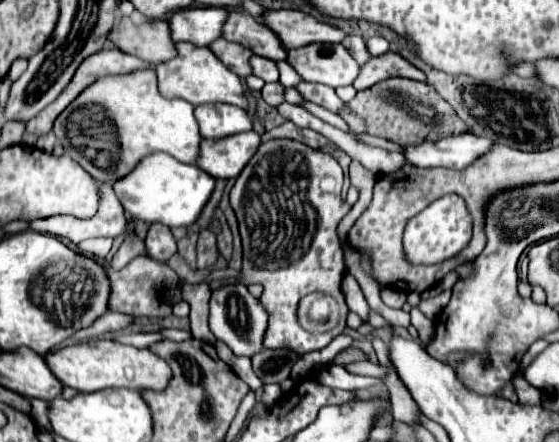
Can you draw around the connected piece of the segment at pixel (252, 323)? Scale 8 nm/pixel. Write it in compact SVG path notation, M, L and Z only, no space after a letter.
M224 286L216 292L212 292L210 298L210 330L216 336L216 340L222 340L234 356L254 356L258 350L264 348L262 338L268 326L268 314L260 300L256 300L246 286Z

